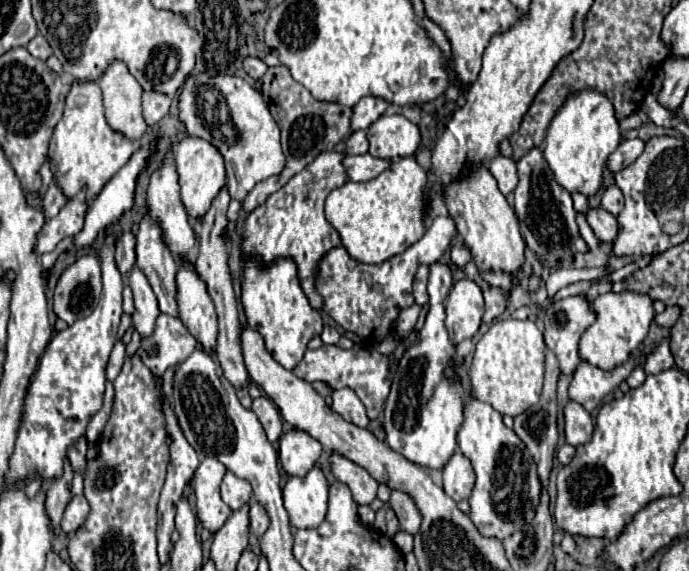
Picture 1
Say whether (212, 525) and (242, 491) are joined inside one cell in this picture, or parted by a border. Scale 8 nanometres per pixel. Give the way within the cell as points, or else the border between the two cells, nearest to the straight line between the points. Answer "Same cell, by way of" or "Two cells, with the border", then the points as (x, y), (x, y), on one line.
Two cells, with the border (227, 471), (226, 475), (224, 476), (224, 479), (222, 480), (221, 497), (222, 500), (233, 511)

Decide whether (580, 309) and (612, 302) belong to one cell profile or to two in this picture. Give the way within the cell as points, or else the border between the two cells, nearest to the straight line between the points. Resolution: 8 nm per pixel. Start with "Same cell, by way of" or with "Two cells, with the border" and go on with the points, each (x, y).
Two cells, with the border (581, 360), (579, 353), (580, 338), (587, 331), (588, 326), (595, 320), (595, 313), (591, 311), (591, 301)

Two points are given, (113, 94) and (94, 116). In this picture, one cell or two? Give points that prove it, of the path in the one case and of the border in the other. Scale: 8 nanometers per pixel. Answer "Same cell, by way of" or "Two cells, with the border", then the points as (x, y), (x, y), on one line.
Two cells, with the border (98, 82), (102, 89), (105, 117), (110, 128), (114, 132), (119, 132), (138, 146)

